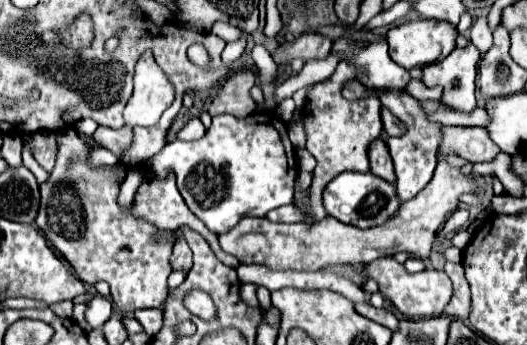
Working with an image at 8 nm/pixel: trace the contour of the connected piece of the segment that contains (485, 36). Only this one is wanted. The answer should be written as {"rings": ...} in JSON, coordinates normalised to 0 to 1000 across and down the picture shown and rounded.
{"rings":[[[909,46],[901,52],[898,75],[894,75],[894,116],[898,128],[913,145],[913,151],[924,151],[928,133],[932,133],[932,87],[928,87],[928,70],[924,70],[924,46]]]}

